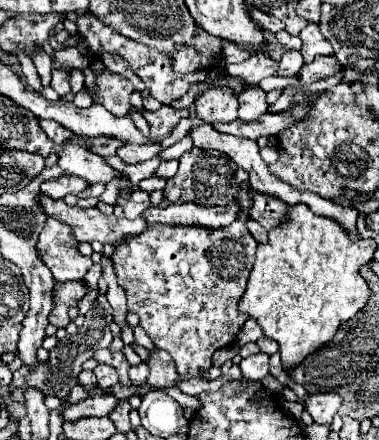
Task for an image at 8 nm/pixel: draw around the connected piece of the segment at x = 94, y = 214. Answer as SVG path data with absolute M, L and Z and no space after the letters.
M40 194L40 204L48 218L56 218L62 224L68 224L72 236L78 242L102 242L102 244L116 244L122 236L142 234L148 226L142 218L128 220L116 216L104 216L98 208L80 208L68 206L64 200L52 200L50 196Z

